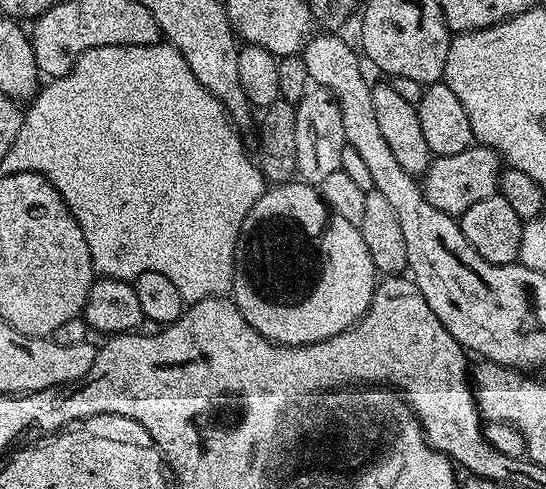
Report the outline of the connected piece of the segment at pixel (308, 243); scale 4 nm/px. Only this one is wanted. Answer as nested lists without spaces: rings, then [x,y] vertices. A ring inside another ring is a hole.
[[[289,181],[269,186],[242,221],[231,294],[242,317],[263,339],[281,347],[301,347],[340,335],[367,313],[377,282],[378,272],[360,229],[331,211],[313,184]]]

